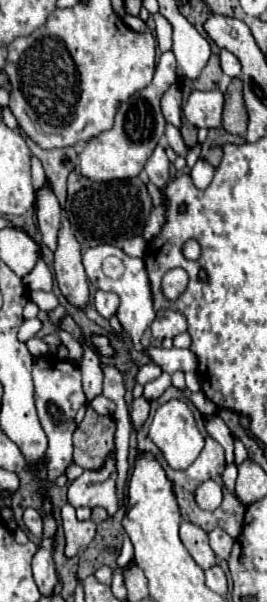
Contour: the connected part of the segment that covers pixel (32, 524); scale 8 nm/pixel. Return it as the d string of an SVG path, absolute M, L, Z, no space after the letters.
M28 507L28 509L24 511L24 525L26 525L26 529L28 529L32 535L42 537L42 517L40 517L40 513L38 513L36 509Z

